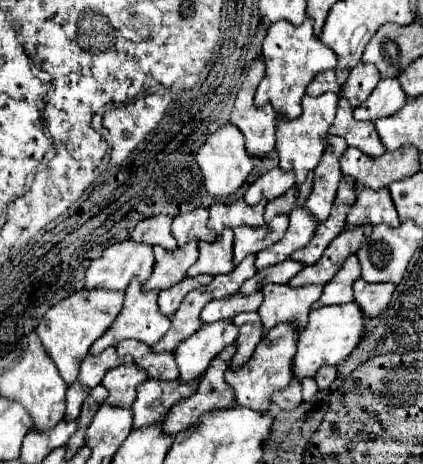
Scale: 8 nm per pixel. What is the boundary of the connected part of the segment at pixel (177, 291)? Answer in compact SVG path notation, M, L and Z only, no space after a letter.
M198 276L198 278L184 278L184 280L178 282L176 286L162 290L162 292L158 294L158 308L160 308L160 312L170 318L170 316L178 310L180 302L184 300L184 296L186 296L190 290L198 288L198 286L202 286L202 278L200 278L200 276Z

